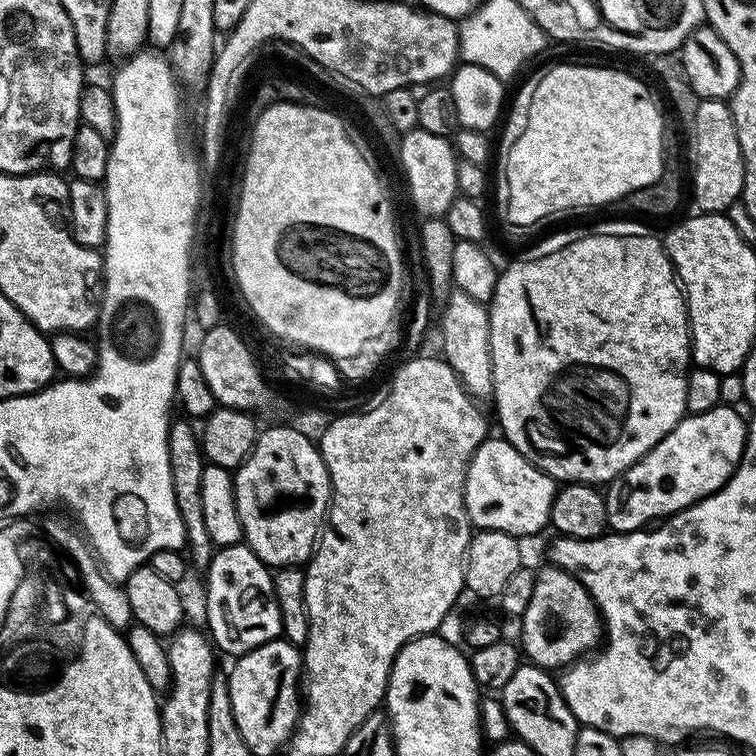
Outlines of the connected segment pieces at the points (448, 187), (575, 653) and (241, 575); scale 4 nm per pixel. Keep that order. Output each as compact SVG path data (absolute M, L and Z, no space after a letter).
M414 127L409 132L405 132L401 138L399 167L404 167L404 172L408 175L408 192L412 195L412 204L421 212L424 218L440 218L445 215L450 206L450 202L454 202L458 195L456 187L456 149L453 141L446 136L438 134L430 134L430 130L422 130Z
M544 566L541 572L535 573L535 577L530 606L526 606L522 617L522 652L538 668L563 670L589 655L601 643L604 625L600 619L600 609L582 586L582 582L578 582L569 572Z
M243 543L213 551L212 561L206 569L208 597L204 612L208 615L207 635L221 653L229 652L232 658L277 639L280 631L280 611L272 585L269 565L263 564Z

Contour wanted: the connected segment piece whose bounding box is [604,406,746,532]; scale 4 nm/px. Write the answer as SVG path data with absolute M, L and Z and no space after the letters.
M717 406L697 416L685 415L639 462L611 481L604 497L608 528L638 532L717 492L736 473L744 456L746 420L736 411L732 406Z

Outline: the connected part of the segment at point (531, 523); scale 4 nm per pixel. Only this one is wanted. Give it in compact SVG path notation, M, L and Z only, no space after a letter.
M486 438L476 447L466 470L464 501L469 524L476 530L502 530L517 538L547 529L558 491L557 481L527 460L510 441L492 439Z

